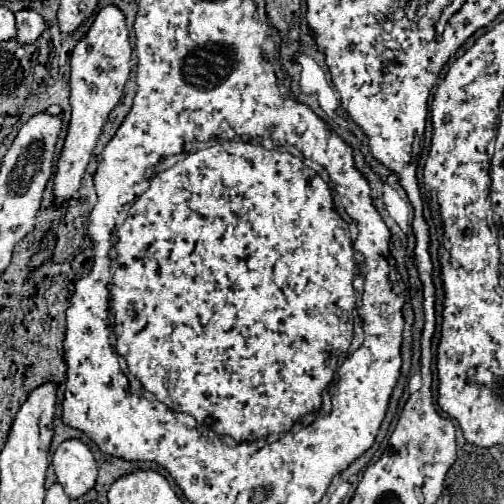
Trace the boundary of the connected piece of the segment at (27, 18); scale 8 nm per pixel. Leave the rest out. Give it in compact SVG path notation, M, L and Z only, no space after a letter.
M20 10L16 12L16 28L18 28L16 40L20 44L32 44L44 32L44 20L34 10Z

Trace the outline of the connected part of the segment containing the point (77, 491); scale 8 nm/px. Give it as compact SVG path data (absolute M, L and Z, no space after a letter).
M80 440L62 442L52 454L52 466L68 498L84 496L96 482L96 460L90 448Z

